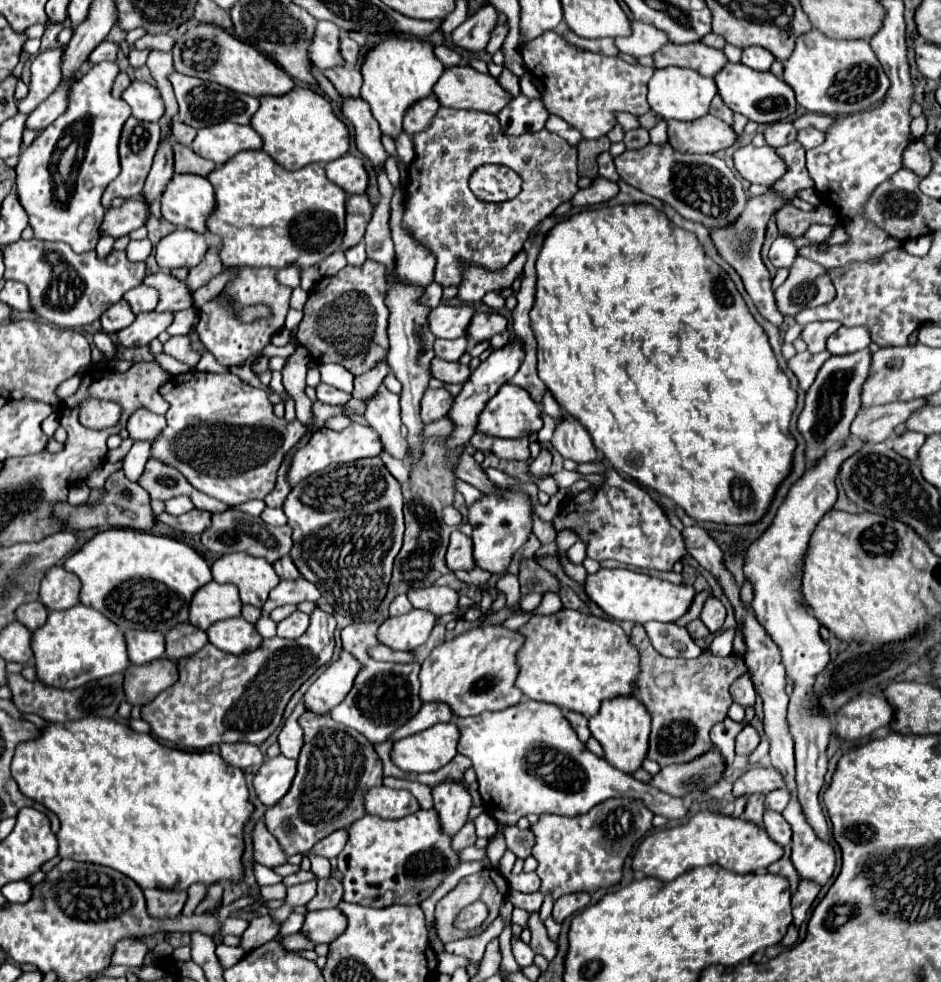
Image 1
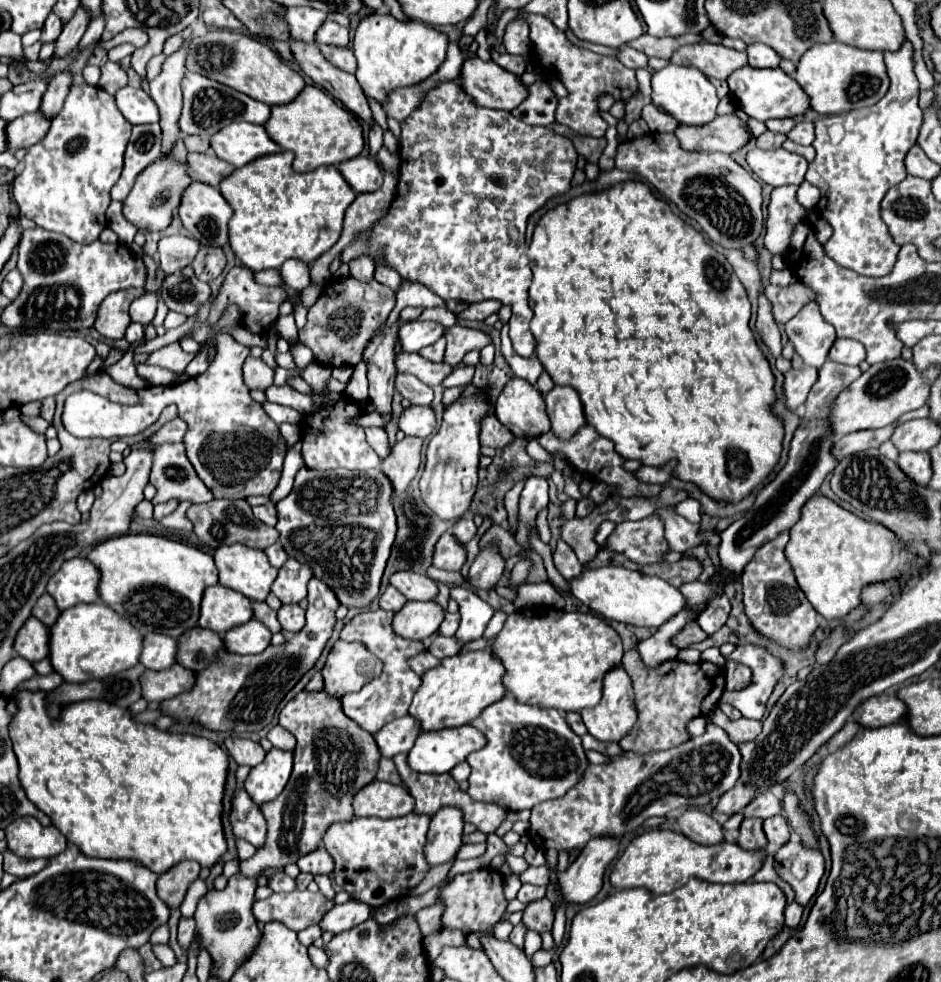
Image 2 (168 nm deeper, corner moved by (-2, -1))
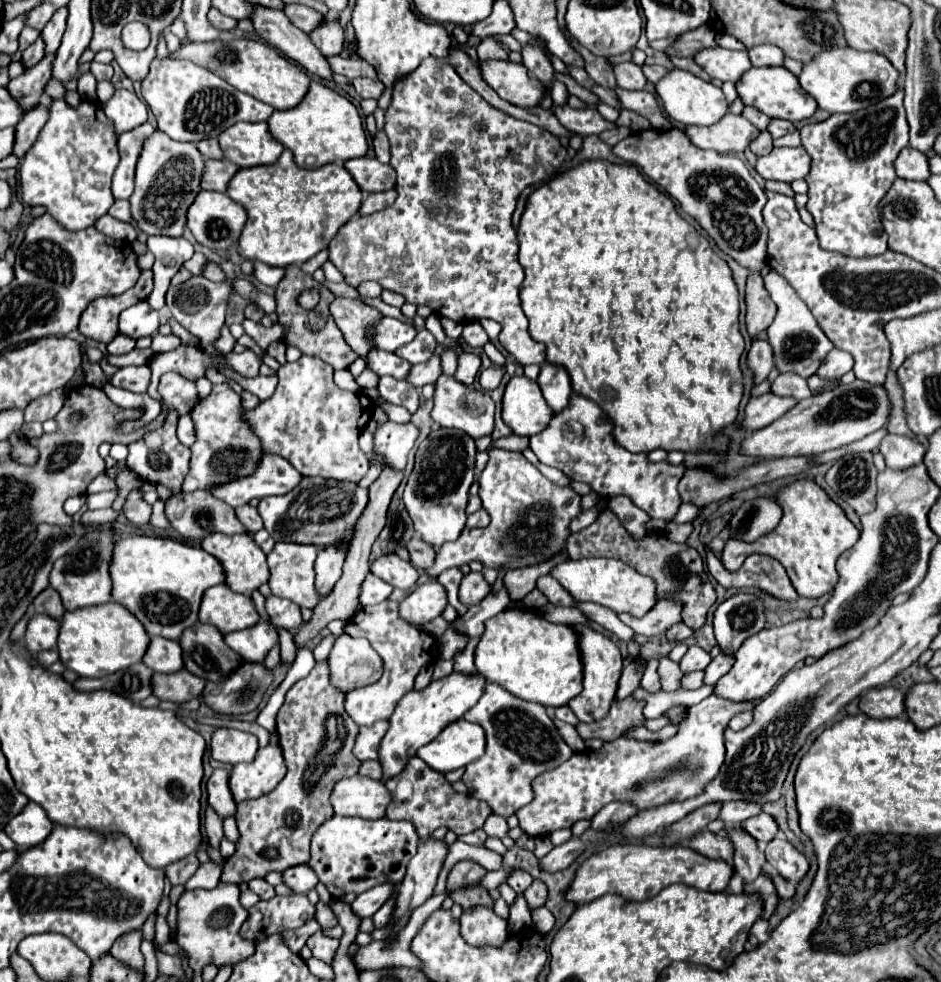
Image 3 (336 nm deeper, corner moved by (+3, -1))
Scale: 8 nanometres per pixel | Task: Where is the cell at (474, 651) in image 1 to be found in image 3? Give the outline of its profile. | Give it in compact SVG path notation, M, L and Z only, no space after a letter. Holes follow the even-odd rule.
M449 674L447 678L433 680L425 690L421 692L409 692L395 708L393 716L389 718L389 730L383 736L379 744L379 762L383 768L383 782L389 778L395 778L403 772L409 758L417 754L417 750L425 744L429 744L449 722L455 722L461 718L471 706L475 706L477 698L481 696L485 686L485 680L477 676L465 676L465 674Z

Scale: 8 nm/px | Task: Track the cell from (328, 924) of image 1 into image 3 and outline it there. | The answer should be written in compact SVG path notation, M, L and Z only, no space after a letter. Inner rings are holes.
M391 882L379 884L379 886L375 886L375 888L359 894L359 898L351 904L351 908L361 918L373 916L393 896L393 892L395 892L395 884L391 884Z

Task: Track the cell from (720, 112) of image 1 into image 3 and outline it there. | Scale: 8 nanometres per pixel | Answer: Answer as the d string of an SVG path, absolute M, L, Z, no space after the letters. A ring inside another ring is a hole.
M669 56L669 60L673 62L673 66L675 68L683 68L683 70L689 70L689 72L695 72L697 76L701 76L703 80L711 80L697 64L695 64L695 60L693 58L679 58L679 56Z

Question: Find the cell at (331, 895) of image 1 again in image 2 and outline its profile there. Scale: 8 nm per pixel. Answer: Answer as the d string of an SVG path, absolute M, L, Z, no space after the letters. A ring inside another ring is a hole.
M288 892L288 894L272 894L266 900L254 904L254 916L260 922L280 920L290 930L298 932L312 924L318 924L324 912L334 906L334 900L328 900L322 892Z

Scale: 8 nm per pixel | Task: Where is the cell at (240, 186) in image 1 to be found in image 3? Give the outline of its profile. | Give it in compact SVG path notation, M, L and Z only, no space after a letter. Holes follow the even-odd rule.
M285 150L279 160L271 166L253 166L251 170L239 170L235 178L229 182L227 192L235 202L239 202L247 210L247 222L243 226L239 238L239 254L243 258L261 260L269 266L289 266L289 264L303 264L305 260L313 258L317 252L325 250L331 238L337 234L339 226L349 222L361 208L363 192L353 180L353 176L345 170L343 164L325 164L315 170L299 168L293 160L293 152Z

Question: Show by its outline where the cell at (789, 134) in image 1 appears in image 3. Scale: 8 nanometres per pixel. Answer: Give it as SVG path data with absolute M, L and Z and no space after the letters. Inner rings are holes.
M763 130L753 142L751 142L751 152L755 154L755 156L765 156L765 154L769 154L771 150L773 150L773 138L771 138L771 134L767 134L767 130Z

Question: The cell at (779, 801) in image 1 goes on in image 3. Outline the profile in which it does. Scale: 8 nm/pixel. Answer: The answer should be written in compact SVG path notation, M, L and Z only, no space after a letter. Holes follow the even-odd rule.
M723 802L719 818L727 826L731 826L731 824L737 826L743 820L747 820L747 818L759 814L759 812L761 812L761 806L755 806L755 804L749 804L749 802Z

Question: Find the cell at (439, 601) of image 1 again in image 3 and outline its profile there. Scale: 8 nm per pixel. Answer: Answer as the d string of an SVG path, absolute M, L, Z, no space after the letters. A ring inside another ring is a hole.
M385 554L379 556L373 564L371 564L371 572L379 578L383 578L387 584L401 588L401 590L411 590L419 578L417 570L401 560L397 554Z

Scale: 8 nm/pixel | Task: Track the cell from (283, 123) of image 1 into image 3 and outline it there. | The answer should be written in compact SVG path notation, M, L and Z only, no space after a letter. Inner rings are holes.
M311 82L309 92L299 106L287 112L275 110L267 124L271 134L293 152L295 162L301 168L319 168L323 164L345 162L367 154L367 138L359 110L345 96L321 82Z

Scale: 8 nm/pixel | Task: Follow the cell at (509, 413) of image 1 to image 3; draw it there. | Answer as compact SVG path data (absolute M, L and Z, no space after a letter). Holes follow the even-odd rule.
M525 376L509 380L503 394L503 420L519 436L535 436L547 428L553 410L547 406L539 384Z

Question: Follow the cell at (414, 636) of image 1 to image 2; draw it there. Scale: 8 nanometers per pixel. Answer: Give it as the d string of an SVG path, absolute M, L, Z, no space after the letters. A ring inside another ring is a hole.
M406 602L406 606L394 614L392 630L406 640L424 640L440 628L442 620L444 620L444 612L436 602Z

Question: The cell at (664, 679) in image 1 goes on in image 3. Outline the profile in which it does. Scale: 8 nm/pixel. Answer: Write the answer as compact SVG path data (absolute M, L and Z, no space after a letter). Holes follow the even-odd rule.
M625 698L623 702L613 702L613 706L609 708L607 716L595 722L579 722L579 726L575 726L577 734L583 740L591 740L591 738L601 738L601 740L615 740L619 736L623 736L623 730L629 730L631 726L641 726L645 716L643 716L643 700L635 700L635 698Z

